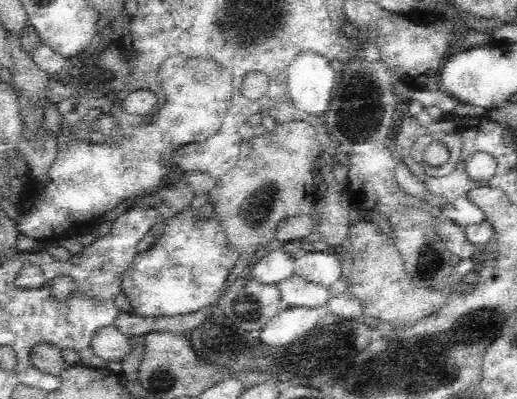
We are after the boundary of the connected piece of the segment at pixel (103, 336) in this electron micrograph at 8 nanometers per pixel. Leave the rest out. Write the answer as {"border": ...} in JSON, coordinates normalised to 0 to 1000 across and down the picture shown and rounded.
{"border":[[[221,812],[193,822],[178,847],[178,877],[205,905],[234,907],[253,882],[251,845],[238,837]]]}

